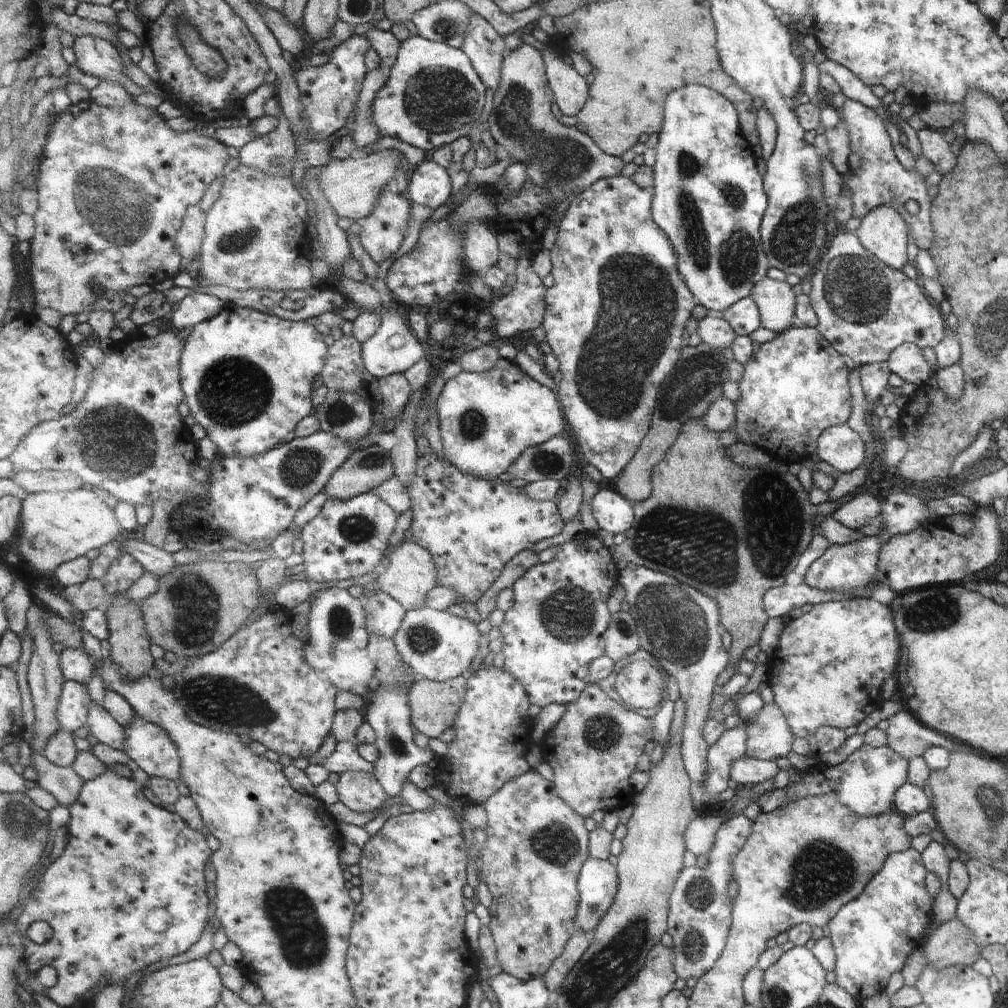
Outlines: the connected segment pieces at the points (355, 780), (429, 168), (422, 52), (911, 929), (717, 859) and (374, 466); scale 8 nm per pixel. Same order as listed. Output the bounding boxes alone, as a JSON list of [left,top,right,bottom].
[[336,770,389,814],[407,162,453,208],[373,33,487,152],[828,847,933,1002],[667,814,752,980],[323,444,396,500]]

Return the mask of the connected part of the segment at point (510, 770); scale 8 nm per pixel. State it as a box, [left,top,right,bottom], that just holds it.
[436,666,534,808]

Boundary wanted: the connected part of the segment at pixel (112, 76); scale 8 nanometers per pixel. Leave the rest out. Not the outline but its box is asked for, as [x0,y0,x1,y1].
[72,36,145,94]

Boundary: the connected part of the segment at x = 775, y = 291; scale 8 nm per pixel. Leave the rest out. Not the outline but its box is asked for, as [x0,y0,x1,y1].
[749,277,796,333]

